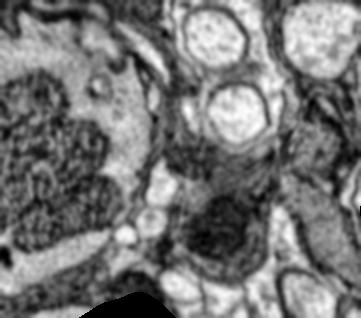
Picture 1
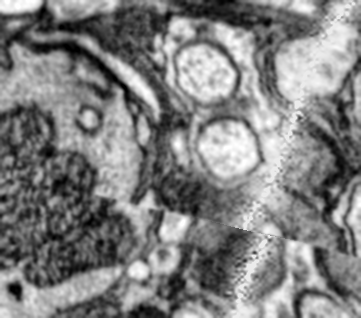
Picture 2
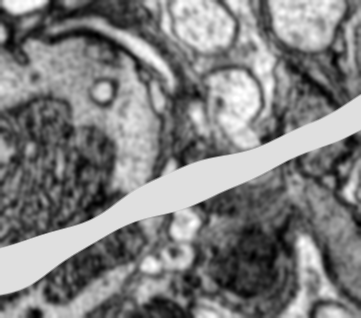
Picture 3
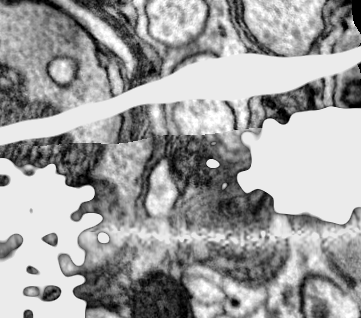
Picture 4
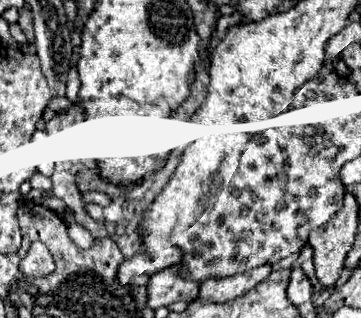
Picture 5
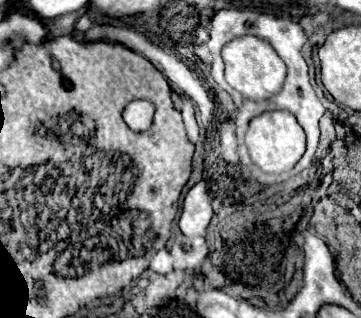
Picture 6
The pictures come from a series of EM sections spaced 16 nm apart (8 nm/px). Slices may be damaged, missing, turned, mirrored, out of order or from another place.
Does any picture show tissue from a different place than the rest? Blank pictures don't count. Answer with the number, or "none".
5

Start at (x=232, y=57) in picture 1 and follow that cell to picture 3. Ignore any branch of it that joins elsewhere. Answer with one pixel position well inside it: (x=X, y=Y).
(x=204, y=24)

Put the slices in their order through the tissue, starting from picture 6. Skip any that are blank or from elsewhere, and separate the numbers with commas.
6, 4, 3, 2, 1

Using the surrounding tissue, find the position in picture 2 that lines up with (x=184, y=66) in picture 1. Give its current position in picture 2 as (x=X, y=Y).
(x=175, y=100)

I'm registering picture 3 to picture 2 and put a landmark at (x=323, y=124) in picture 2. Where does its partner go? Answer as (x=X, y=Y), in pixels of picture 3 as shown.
(x=320, y=79)

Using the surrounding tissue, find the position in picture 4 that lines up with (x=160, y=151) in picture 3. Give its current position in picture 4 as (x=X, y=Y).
(x=152, y=152)

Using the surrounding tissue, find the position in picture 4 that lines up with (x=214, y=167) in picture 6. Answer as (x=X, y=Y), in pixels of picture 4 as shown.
(x=177, y=142)

